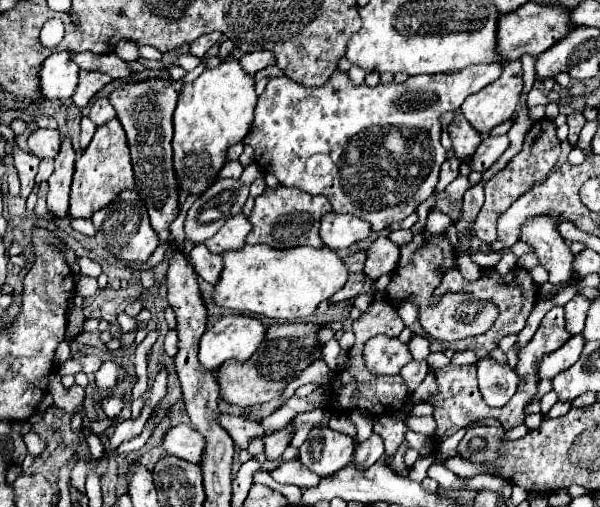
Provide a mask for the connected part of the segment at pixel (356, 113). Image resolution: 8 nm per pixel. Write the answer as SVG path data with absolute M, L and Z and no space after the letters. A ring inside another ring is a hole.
M501 62L473 64L473 66L467 66L467 68L463 68L463 70L455 70L455 72L449 72L449 74L447 74L447 72L437 74L437 78L433 78L433 76L409 76L409 80L403 82L403 84L391 82L391 84L377 84L375 88L369 88L369 86L365 86L365 84L363 84L361 88L355 88L355 86L351 86L349 82L345 82L347 74L337 72L337 70L333 72L333 78L327 80L325 86L321 86L321 88L307 88L307 86L301 86L299 82L293 82L289 76L271 76L269 82L267 82L265 92L263 92L263 94L259 96L259 100L257 100L257 106L255 106L255 120L253 120L251 132L245 136L243 144L253 146L253 150L255 150L255 162L259 164L259 168L261 168L263 172L271 172L271 174L279 180L279 184L299 188L299 190L303 190L303 192L307 192L307 194L323 194L323 196L333 204L333 212L337 212L337 214L353 214L353 216L357 216L357 218L363 218L363 220L367 220L367 222L371 224L371 228L373 228L375 232L379 232L379 230L383 230L383 228L389 228L393 222L401 222L405 216L413 214L413 212L417 210L417 206L419 206L421 202L425 202L425 200L433 194L433 190L435 190L435 186L437 186L437 180L439 180L439 168L441 168L443 160L447 158L447 152L445 152L445 148L443 148L441 142L439 142L439 140L441 140L441 122L439 122L439 114L441 114L441 112L447 112L447 110L459 108L459 106L463 104L463 100L465 100L469 94L475 94L475 92L479 92L481 88L485 88L487 84L495 82L497 76L501 76L501 70L503 70L503 64L501 64ZM393 130L401 130L401 132L403 132L403 134L401 134L401 148L397 148L397 150L389 148L389 144L387 144L387 142L389 142L389 136L387 136L387 134L391 134Z

